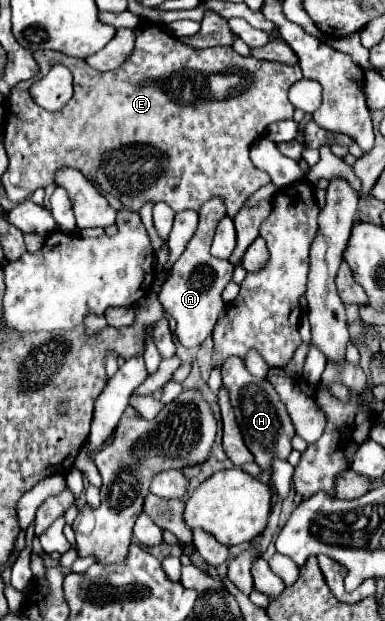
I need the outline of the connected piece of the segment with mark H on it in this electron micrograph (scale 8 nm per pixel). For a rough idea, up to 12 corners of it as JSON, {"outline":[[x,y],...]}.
{"outline":[[241,359],[221,367],[245,445],[269,481],[295,435],[273,385]]}

